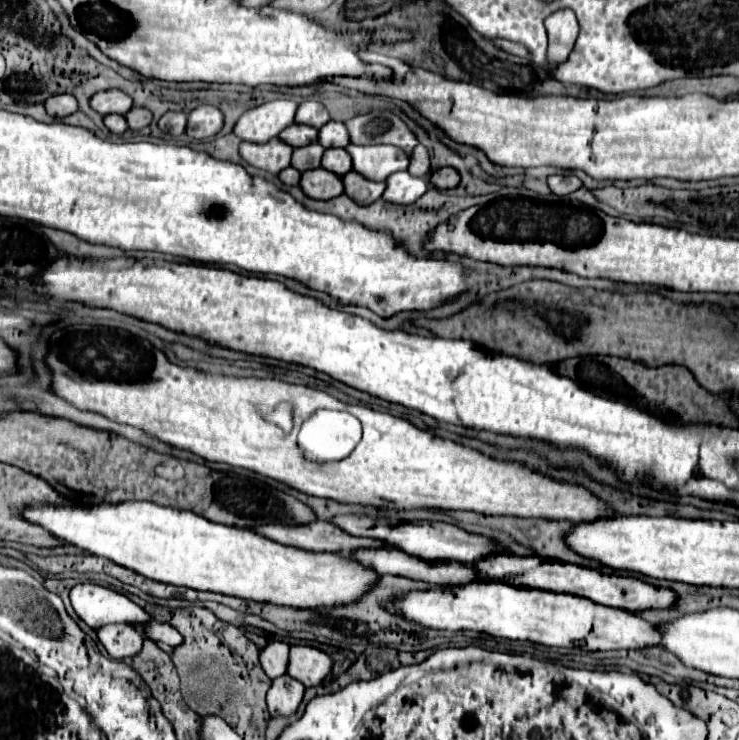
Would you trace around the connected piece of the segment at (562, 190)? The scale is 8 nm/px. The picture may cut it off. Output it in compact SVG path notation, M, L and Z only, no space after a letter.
M567 174L567 176L551 176L547 182L549 182L549 188L557 196L567 196L567 194L571 194L571 192L575 192L575 190L579 190L583 186L583 182L577 176L573 176L573 174Z

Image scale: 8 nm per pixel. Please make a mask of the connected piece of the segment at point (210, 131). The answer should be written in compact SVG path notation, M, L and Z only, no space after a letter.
M197 106L189 114L187 122L187 136L203 140L203 138L213 138L221 128L223 128L225 116L219 108L215 106Z

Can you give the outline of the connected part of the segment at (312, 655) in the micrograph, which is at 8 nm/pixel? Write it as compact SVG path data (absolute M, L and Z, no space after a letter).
M291 646L289 670L293 678L297 678L307 688L319 686L333 670L333 660L319 648L313 646Z

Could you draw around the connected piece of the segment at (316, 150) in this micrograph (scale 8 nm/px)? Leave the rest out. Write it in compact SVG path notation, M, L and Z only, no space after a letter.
M309 144L309 146L301 146L301 148L295 148L293 152L293 158L291 158L291 164L293 168L305 172L305 170L313 170L317 166L321 166L321 156L323 156L325 148L321 148L321 144Z

